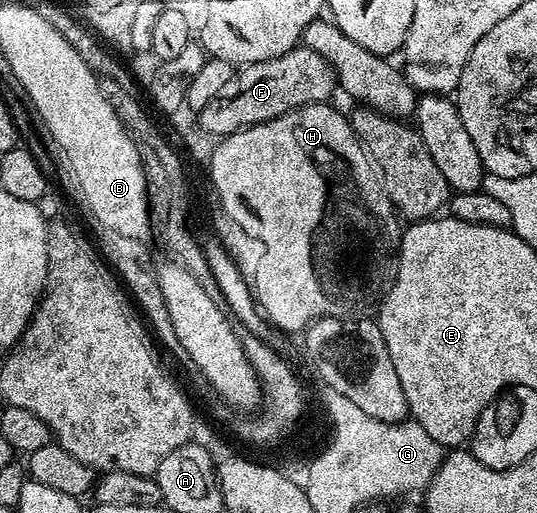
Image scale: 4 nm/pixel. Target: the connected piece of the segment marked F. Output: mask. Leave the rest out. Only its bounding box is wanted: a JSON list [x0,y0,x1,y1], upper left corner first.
[198,47,337,139]

